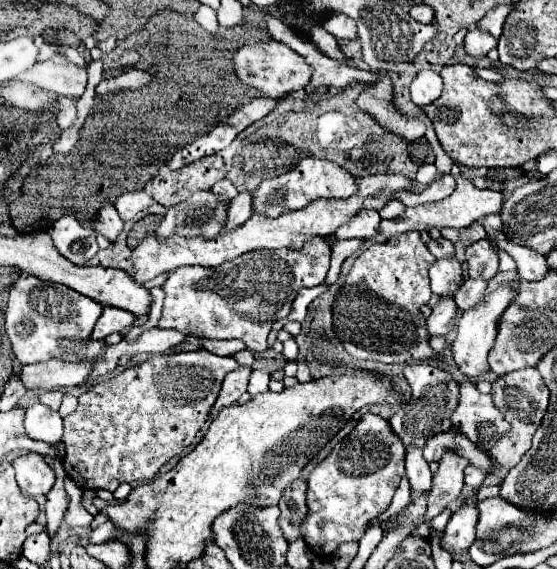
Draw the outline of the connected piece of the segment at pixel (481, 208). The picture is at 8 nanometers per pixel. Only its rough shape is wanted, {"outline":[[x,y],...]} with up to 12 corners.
{"outline":[[453,162],[451,196],[383,220],[381,238],[409,230],[463,228],[499,214],[501,192],[479,190]]}

